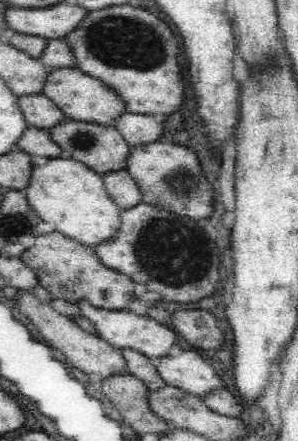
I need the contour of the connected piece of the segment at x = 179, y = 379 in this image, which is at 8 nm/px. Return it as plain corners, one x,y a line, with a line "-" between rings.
194,350
182,351
178,356
162,356
156,371
166,385
181,388
197,397
223,387
220,376

